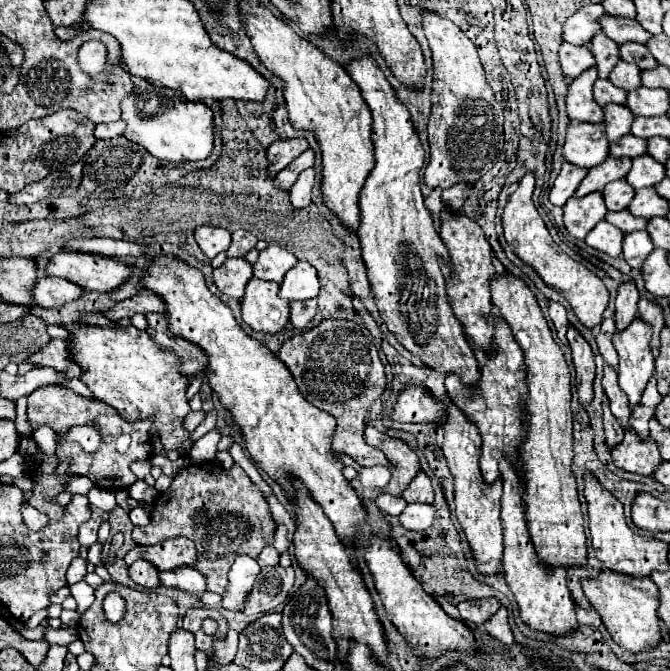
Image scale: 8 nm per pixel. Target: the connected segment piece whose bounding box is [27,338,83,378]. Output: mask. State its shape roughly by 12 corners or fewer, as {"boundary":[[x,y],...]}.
{"boundary":[[51,340],[27,358],[73,378],[81,376],[71,358],[69,340]]}

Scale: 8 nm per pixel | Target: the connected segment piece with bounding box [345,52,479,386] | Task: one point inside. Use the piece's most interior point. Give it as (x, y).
(400, 243)

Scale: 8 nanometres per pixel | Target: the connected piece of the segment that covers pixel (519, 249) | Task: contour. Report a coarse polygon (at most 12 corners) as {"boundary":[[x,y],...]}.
{"boundary":[[527,172],[503,210],[505,240],[571,304],[601,324],[609,290],[553,242]]}

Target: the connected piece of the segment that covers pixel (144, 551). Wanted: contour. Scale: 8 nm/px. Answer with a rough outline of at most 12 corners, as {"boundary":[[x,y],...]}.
{"boundary":[[173,538],[155,546],[135,546],[125,562],[149,560],[173,570],[197,560],[191,540]]}

